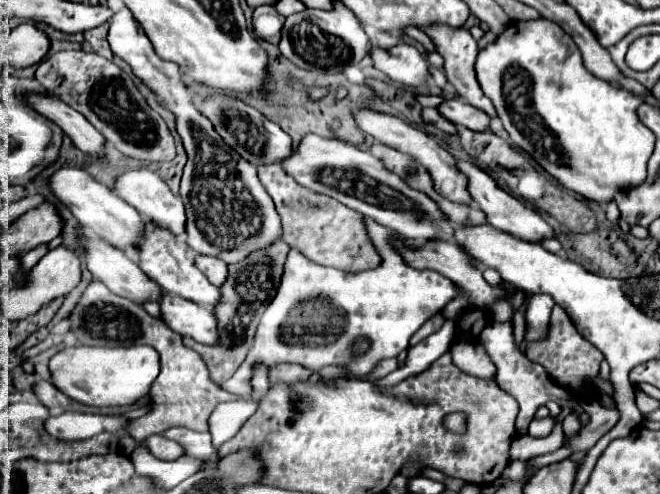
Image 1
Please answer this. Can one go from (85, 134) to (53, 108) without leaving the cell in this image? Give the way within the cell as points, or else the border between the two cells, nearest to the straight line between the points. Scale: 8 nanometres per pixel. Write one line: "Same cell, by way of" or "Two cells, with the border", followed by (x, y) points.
Same cell, by way of (72, 121)

